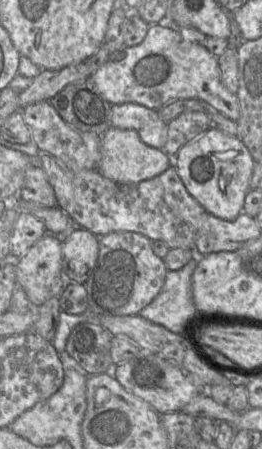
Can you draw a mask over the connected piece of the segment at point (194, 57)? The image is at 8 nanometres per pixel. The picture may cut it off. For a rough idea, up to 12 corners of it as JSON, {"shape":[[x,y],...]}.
{"shape":[[158,23],[90,79],[111,105],[198,99],[235,122],[217,57]]}

